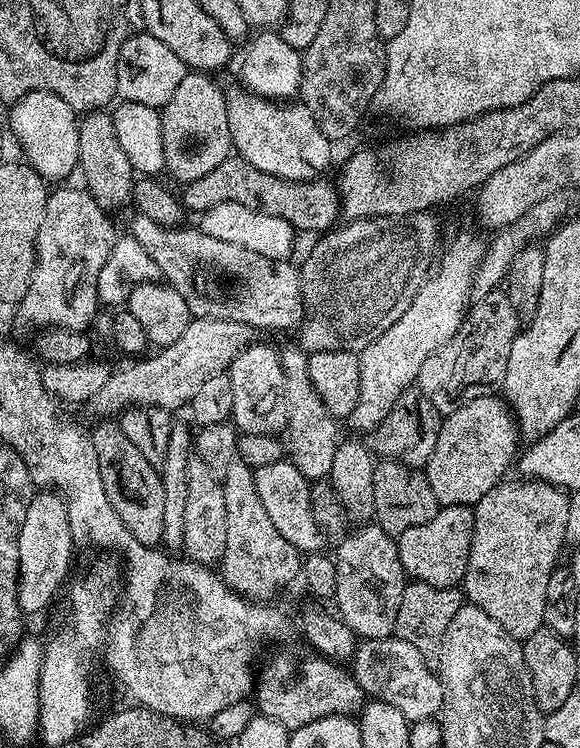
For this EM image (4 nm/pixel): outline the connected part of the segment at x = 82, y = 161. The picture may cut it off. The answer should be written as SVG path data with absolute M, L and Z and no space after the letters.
M104 110L85 113L79 119L78 126L78 172L84 175L83 183L87 191L106 210L111 209L111 204L116 208L126 202L128 204L133 199L134 169L122 146L118 146L118 134L114 134L111 115Z

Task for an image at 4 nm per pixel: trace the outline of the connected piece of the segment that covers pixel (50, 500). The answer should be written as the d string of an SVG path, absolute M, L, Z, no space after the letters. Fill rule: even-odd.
M40 490L26 506L26 519L22 521L22 534L18 534L20 581L18 602L21 613L40 612L56 596L65 583L72 564L72 536L74 530L68 521L68 505L55 490ZM68 572L68 573L67 573ZM64 575L65 580L64 580ZM64 580L64 581L63 581Z

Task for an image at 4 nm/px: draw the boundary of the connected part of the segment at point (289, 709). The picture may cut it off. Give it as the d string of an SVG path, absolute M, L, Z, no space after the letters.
M280 652L261 672L258 672L258 679L254 684L254 696L256 692L254 704L259 715L269 716L289 730L295 730L323 716L352 716L361 711L366 700L366 693L360 689L360 684L351 671L347 667L341 666L337 661L329 660L325 656L311 655L295 656L292 652Z

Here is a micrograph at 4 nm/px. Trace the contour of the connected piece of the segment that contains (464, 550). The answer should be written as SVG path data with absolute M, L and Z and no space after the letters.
M467 504L443 506L430 522L410 526L410 530L395 537L395 542L398 558L412 580L421 580L439 588L463 585L466 566L470 562L470 542L474 542L474 511Z

